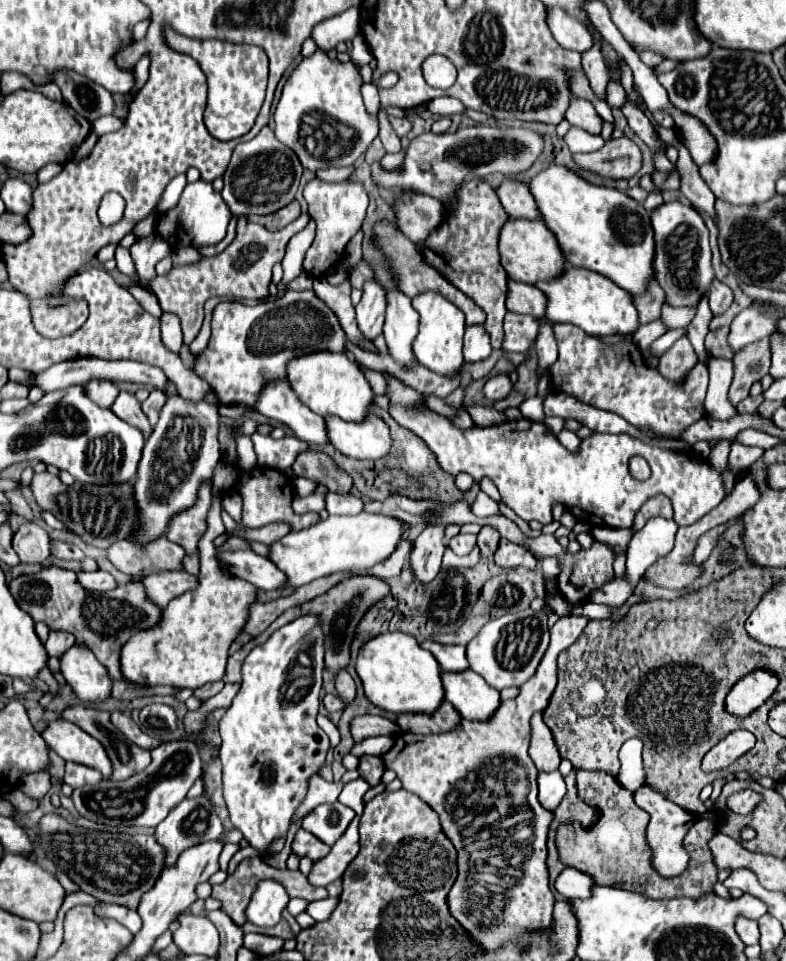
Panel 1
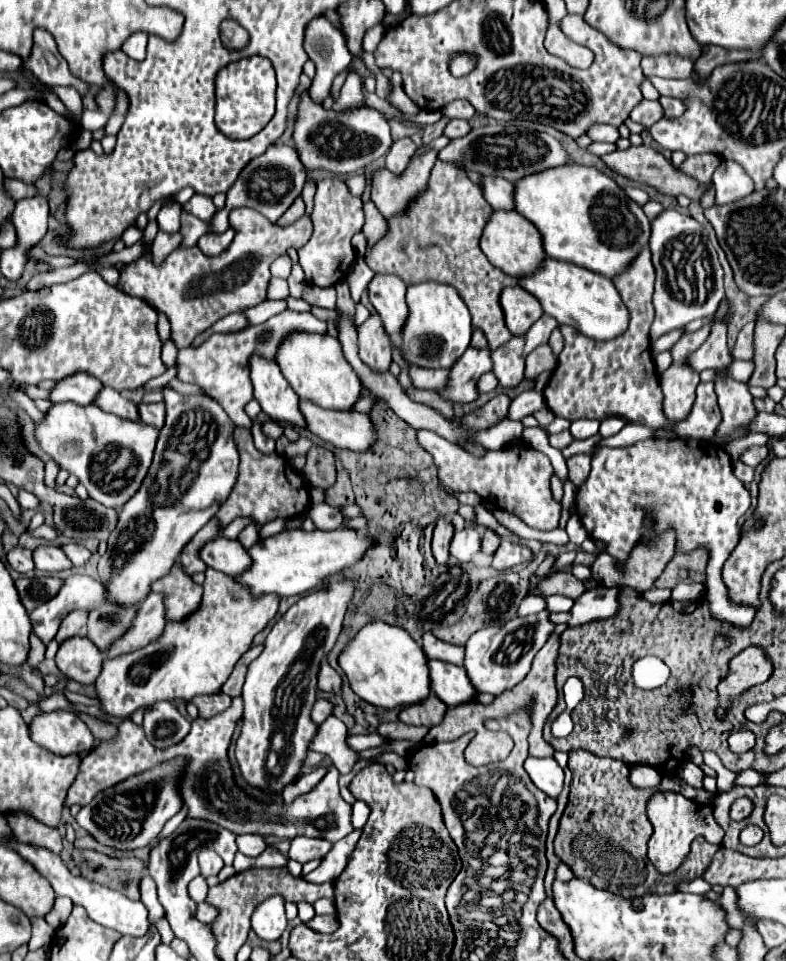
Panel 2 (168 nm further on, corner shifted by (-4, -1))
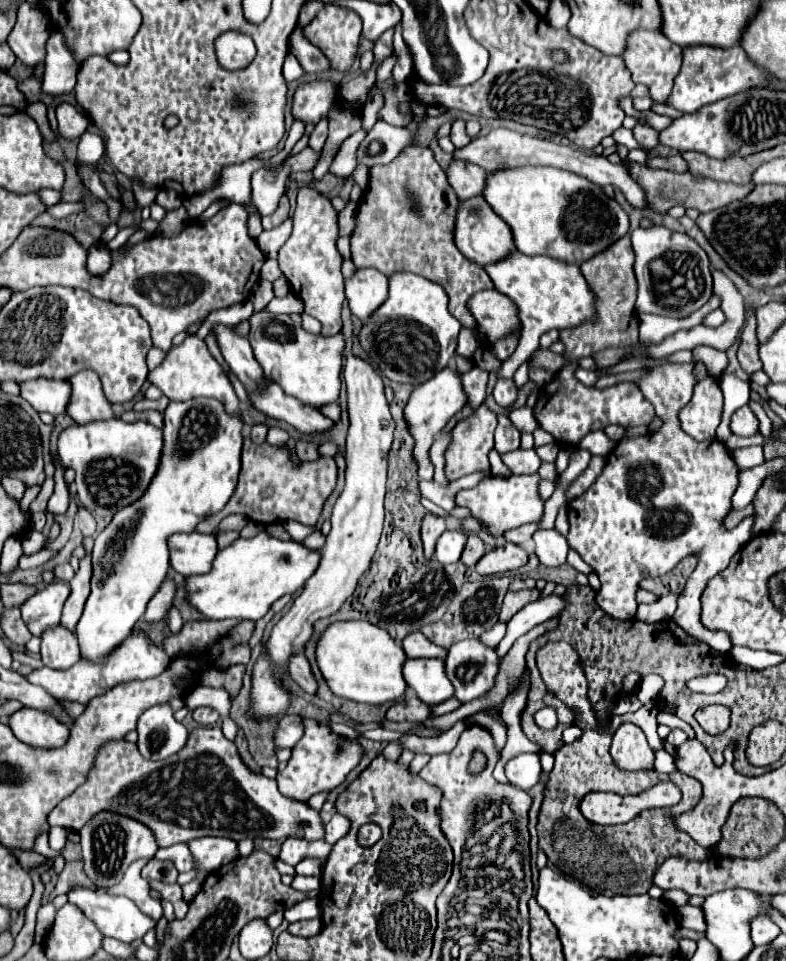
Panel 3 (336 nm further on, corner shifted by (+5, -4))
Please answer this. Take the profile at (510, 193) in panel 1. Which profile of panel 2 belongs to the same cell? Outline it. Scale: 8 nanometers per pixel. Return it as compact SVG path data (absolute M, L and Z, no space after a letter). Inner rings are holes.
M485 177L481 187L485 189L485 199L497 211L513 211L515 185L501 177Z

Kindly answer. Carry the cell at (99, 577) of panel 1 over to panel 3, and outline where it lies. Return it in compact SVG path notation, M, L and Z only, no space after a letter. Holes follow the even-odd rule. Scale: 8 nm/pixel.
M52 582L46 590L30 596L22 606L22 620L32 632L32 636L40 636L44 628L60 624L60 614L64 600L70 592L66 582Z

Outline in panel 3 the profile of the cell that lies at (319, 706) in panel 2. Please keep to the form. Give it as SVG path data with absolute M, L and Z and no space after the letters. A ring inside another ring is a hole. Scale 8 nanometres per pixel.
M296 714L282 716L274 730L274 744L276 744L276 748L292 748L296 744L296 740L300 740L302 734L304 734L304 728L302 728L300 716L296 716Z

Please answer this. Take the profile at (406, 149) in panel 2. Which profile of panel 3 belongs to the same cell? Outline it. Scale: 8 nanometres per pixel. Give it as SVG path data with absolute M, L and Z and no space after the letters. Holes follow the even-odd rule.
M422 146L406 148L392 164L370 168L368 188L358 200L350 250L356 268L376 268L386 276L392 276L392 272L412 272L440 284L450 298L450 314L462 326L476 328L466 302L474 292L494 288L494 284L482 266L456 250L452 228L458 202L432 150Z

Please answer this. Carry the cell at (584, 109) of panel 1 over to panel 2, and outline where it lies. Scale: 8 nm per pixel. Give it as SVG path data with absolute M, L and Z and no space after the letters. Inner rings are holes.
M591 125L587 131L587 137L591 141L605 141L605 143L615 143L619 139L619 131L617 127L611 125Z

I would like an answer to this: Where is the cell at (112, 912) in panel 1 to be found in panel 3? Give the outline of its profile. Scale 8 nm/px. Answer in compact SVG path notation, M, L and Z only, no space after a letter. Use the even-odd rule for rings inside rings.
M76 886L76 888L72 888L72 892L68 892L68 900L70 900L72 904L76 904L76 906L100 928L100 932L102 932L104 936L116 938L116 940L120 940L120 942L124 942L124 944L130 944L130 942L134 942L134 940L142 940L148 930L154 930L154 928L156 928L156 920L150 918L150 916L146 916L144 912L140 912L140 908L138 908L132 900L128 900L128 898L124 898L124 896L96 894L96 892L90 890L90 888L80 888L80 886Z

